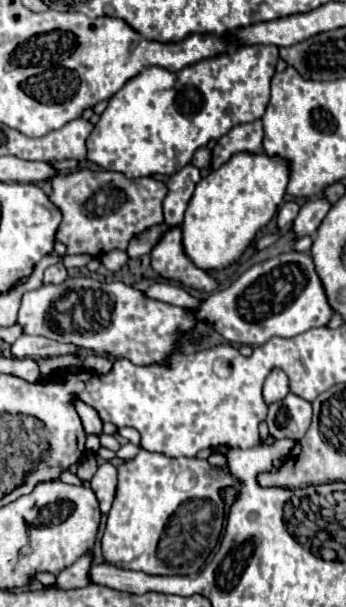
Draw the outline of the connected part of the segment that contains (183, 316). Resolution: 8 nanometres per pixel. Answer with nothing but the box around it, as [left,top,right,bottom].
[17,277,195,365]

